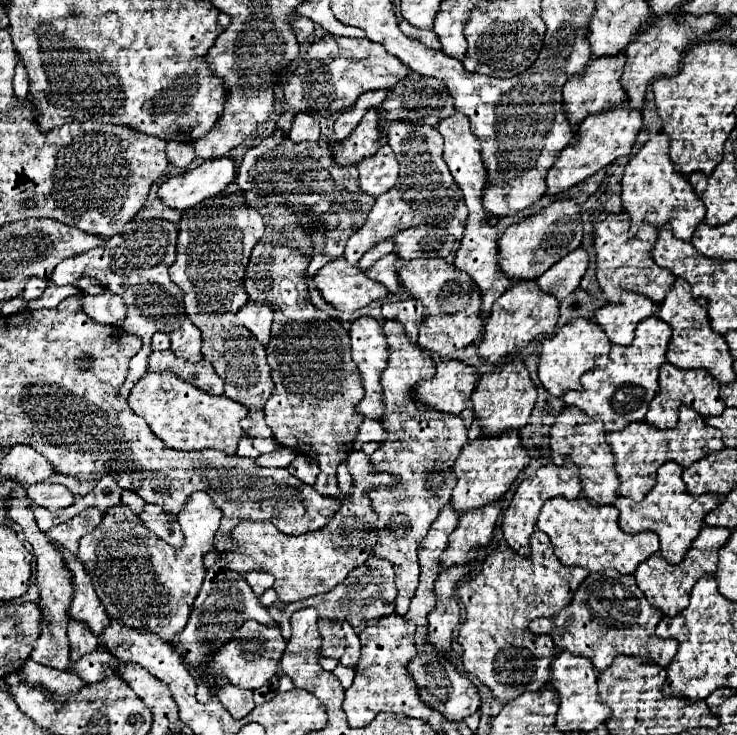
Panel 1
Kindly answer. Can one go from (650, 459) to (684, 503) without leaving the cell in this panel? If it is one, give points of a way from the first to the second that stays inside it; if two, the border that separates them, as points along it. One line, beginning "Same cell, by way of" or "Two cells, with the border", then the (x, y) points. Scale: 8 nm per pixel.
Two cells, with the border (620, 495), (640, 502), (655, 485), (657, 470), (663, 468), (664, 463), (670, 461), (677, 462), (684, 469)

